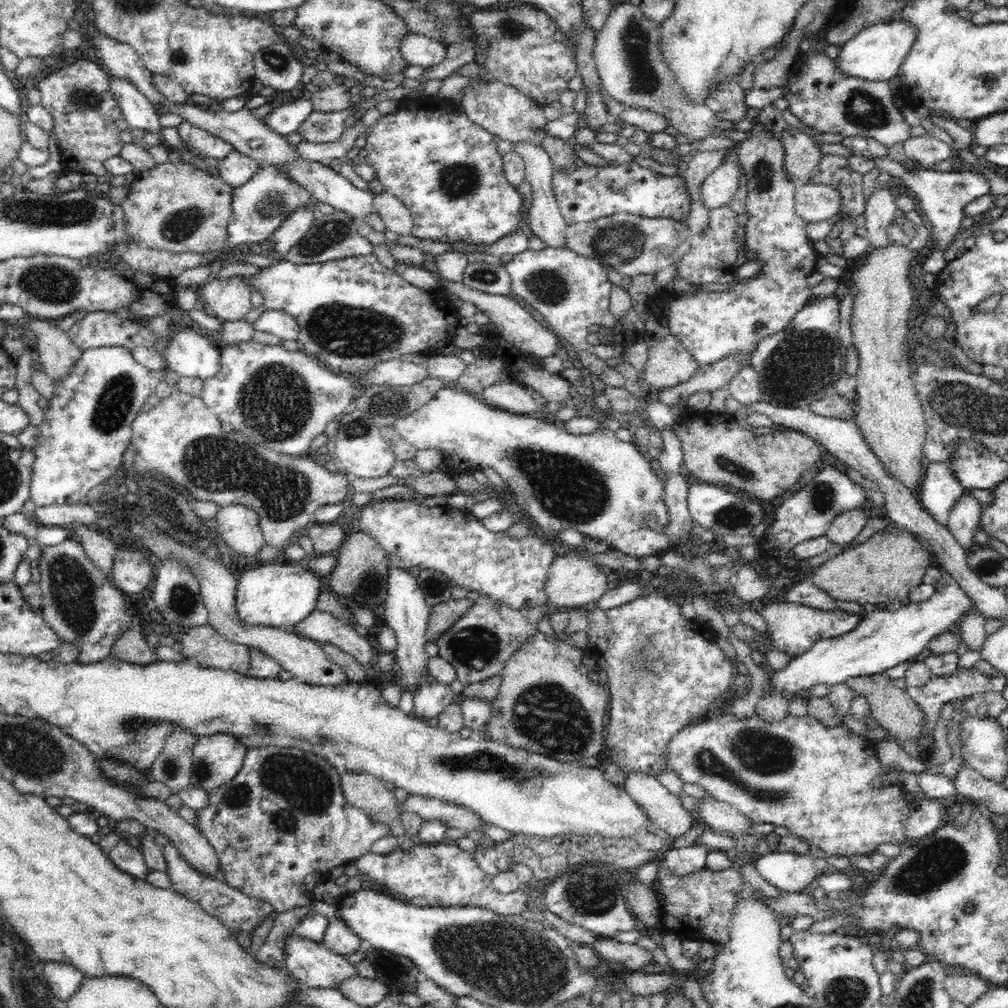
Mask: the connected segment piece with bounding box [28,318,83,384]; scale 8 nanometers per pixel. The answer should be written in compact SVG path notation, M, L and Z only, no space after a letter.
M37 318L28 322L28 330L36 338L41 371L48 374L55 384L62 382L72 366L82 358L83 351L70 341L67 332L58 328L57 322Z

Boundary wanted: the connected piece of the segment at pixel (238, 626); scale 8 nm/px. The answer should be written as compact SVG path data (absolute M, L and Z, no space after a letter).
M133 520L126 522L126 530L134 538L137 536L142 541L143 546L149 548L160 560L164 556L171 558L181 558L185 566L189 566L192 574L195 574L199 584L200 594L203 597L203 603L208 611L208 623L220 635L236 644L257 648L277 662L283 670L292 674L292 679L298 680L304 684L313 684L314 686L336 686L348 682L345 672L335 662L332 662L324 652L321 644L305 636L287 632L282 628L268 626L248 625L242 623L236 614L235 594L236 579L234 575L226 570L220 561L206 557L204 552L196 549L182 541L176 540L164 531L160 531L154 525L148 526L142 523L142 520Z

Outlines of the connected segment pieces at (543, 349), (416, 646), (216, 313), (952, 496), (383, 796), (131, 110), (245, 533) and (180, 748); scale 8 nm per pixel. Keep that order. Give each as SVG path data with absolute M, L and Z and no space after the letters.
M442 279L440 282L440 288L454 293L460 300L466 300L472 302L474 308L478 312L483 312L488 315L491 322L498 333L506 340L511 346L522 350L525 354L533 356L537 359L548 358L550 356L565 356L565 345L558 339L558 337L550 331L548 328L540 325L538 321L532 317L530 312L526 311L515 299L504 295L490 294L482 290L474 290L468 288L462 281L452 282L450 280Z
M389 564L386 588L387 595L383 602L385 606L384 618L397 640L397 647L394 650L399 666L397 677L403 686L403 690L410 691L413 694L417 686L424 682L428 676L427 662L430 656L425 651L425 644L428 641L425 634L431 607L418 586L415 572Z
M212 276L198 291L206 298L208 312L220 321L242 320L252 309L250 290L241 276L220 279Z
M948 461L930 462L921 479L917 498L938 524L947 526L950 510L964 490Z
M341 771L340 775L343 795L350 805L363 810L372 821L384 824L392 836L402 838L405 835L400 819L400 800L386 788L382 779L368 773L358 774L352 771Z
M114 76L108 78L108 83L129 130L138 128L138 130L160 134L163 129L158 121L160 110L154 104L127 80Z
M228 504L219 507L215 518L217 535L222 536L236 554L253 559L265 545L258 515L250 506Z
M176 728L152 763L150 777L166 784L171 794L178 794L191 784L193 744L197 738L185 728Z

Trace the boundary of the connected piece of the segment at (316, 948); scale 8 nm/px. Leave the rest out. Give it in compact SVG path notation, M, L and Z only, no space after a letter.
M296 934L288 935L284 942L284 950L286 950L285 967L292 978L296 979L301 985L310 988L336 989L337 984L358 975L348 958L331 952L324 946L323 942L317 943L313 940L303 939Z

